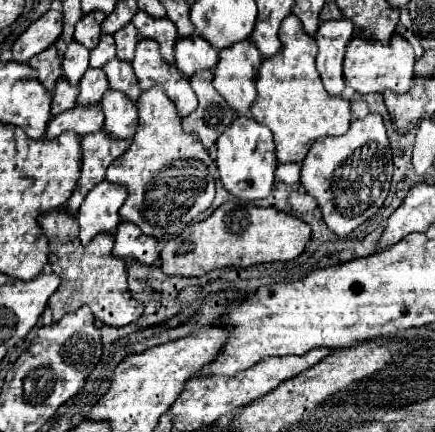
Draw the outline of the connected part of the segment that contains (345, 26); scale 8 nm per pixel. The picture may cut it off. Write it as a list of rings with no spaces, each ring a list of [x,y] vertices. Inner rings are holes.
[[[332,19],[324,21],[316,31],[318,57],[316,69],[322,77],[324,89],[330,95],[340,95],[346,87],[342,75],[342,61],[346,53],[346,45],[352,39],[352,23],[348,19]]]

